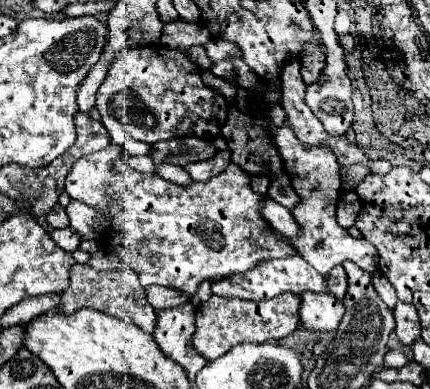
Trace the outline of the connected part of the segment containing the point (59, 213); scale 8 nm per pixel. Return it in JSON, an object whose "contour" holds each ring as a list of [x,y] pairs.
{"contour":[[[56,204],[56,208],[52,208],[52,212],[46,214],[46,222],[52,224],[54,228],[66,228],[66,226],[70,226],[70,218],[66,214],[66,208],[60,206],[60,204]]]}

